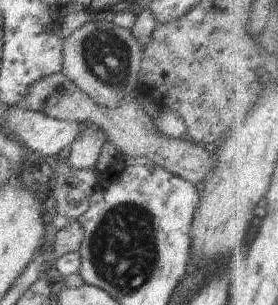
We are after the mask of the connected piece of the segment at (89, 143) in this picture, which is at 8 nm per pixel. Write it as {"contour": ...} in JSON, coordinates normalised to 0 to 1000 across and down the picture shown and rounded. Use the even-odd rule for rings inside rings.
{"contour":[[[309,403],[255,472],[241,538],[266,554],[324,554],[342,544],[353,505],[381,462],[378,433],[338,403]]]}

